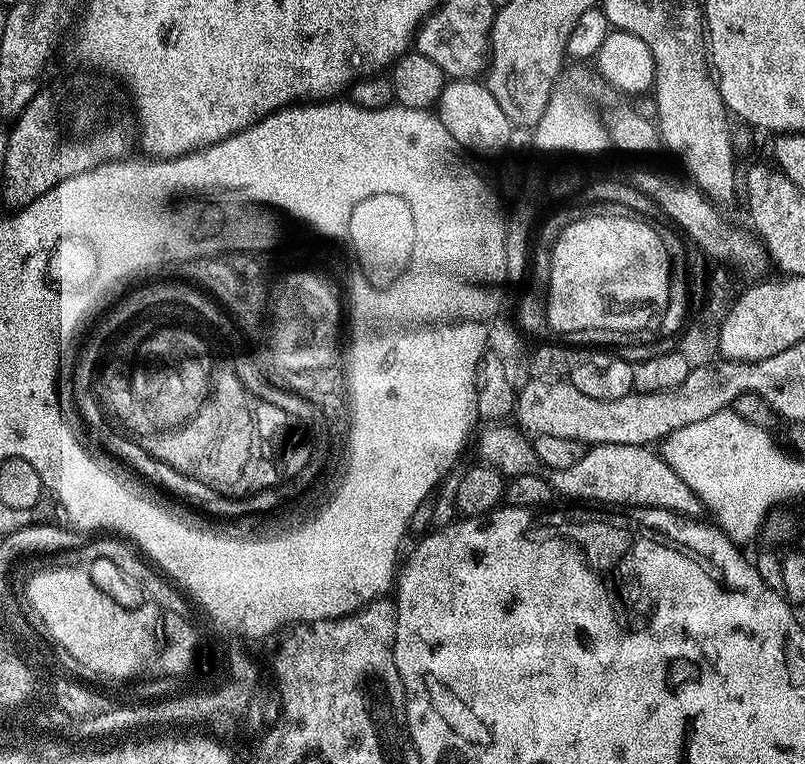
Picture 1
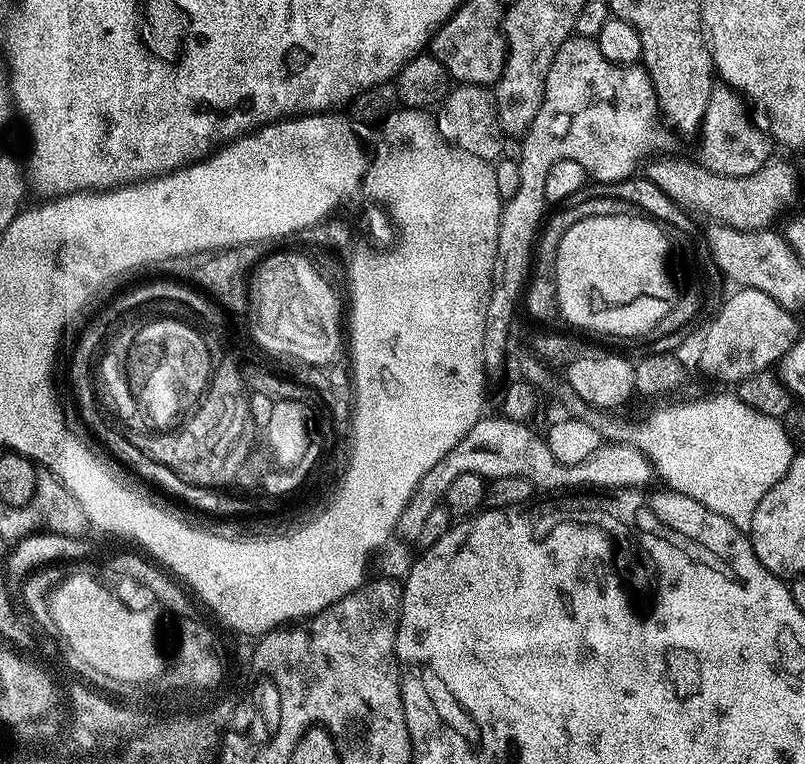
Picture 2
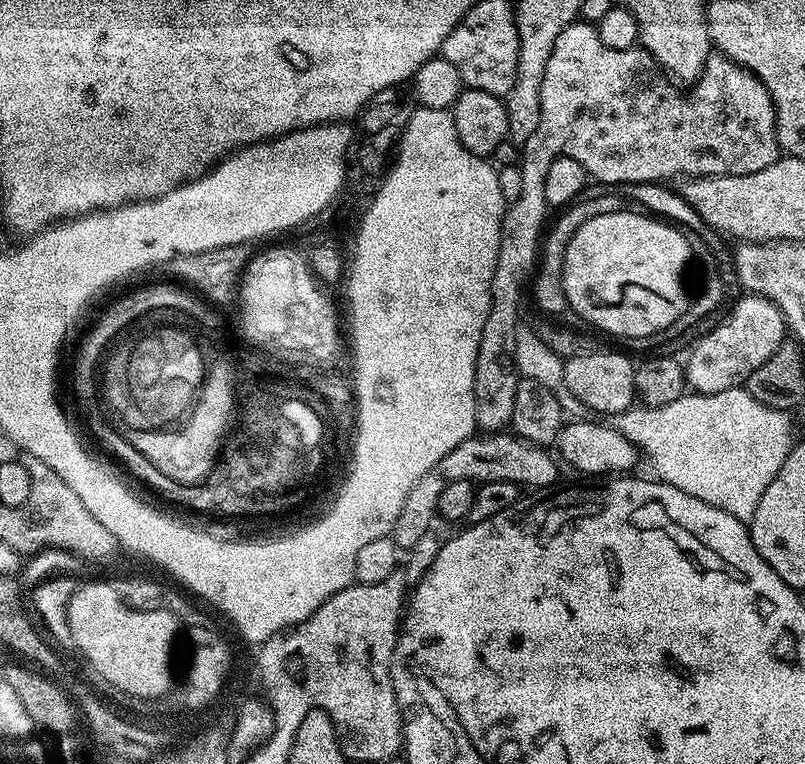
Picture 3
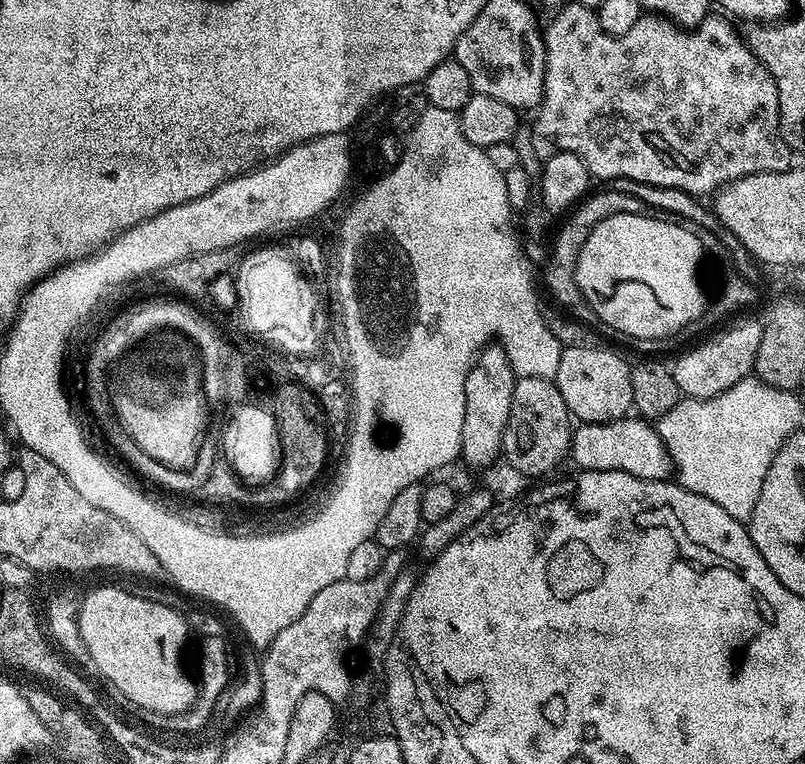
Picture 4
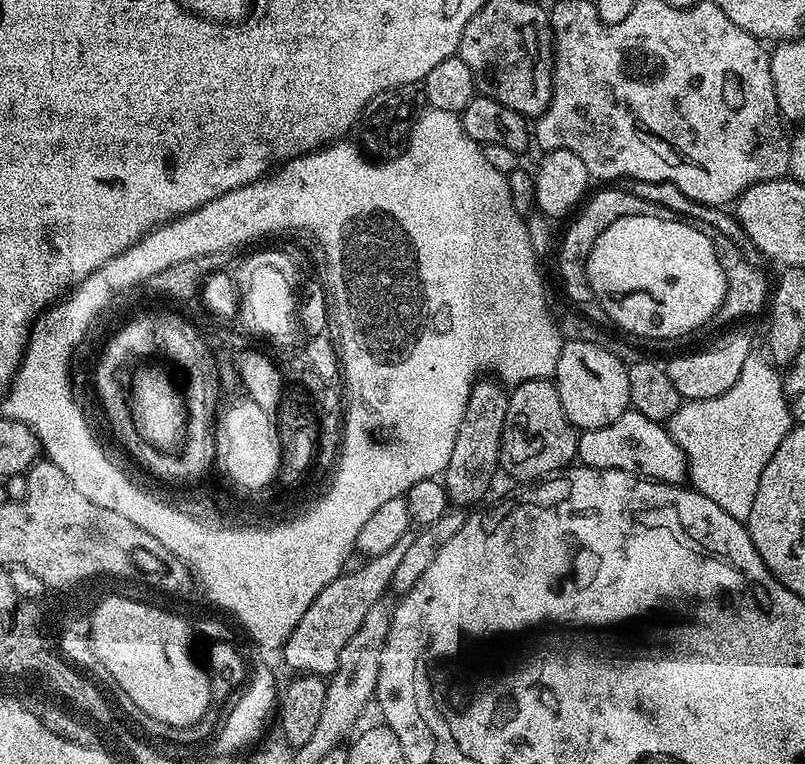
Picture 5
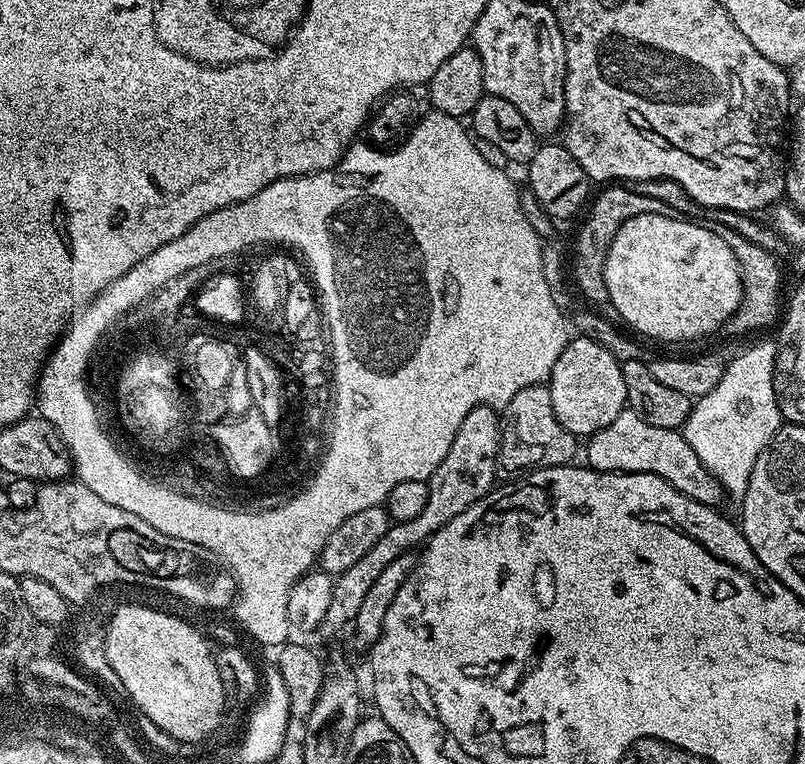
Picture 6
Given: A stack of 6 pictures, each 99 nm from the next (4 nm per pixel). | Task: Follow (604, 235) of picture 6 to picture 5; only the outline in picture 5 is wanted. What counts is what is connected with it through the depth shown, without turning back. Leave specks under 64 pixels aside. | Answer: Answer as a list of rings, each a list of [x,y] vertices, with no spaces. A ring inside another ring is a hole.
[[[623,186],[601,188],[604,188],[601,192],[594,193],[595,191],[593,191],[583,201],[579,211],[567,221],[569,224],[568,229],[564,232],[564,237],[561,240],[559,237],[558,240],[560,284],[564,287],[565,294],[576,304],[584,304],[587,300],[593,299],[592,288],[588,285],[588,259],[590,258],[590,250],[594,250],[594,242],[598,242],[602,230],[606,230],[606,226],[610,226],[610,222],[618,222],[618,218],[626,218],[627,216],[669,215],[666,206],[654,206],[654,202],[642,202],[642,198],[634,198],[634,194],[630,194]]]

